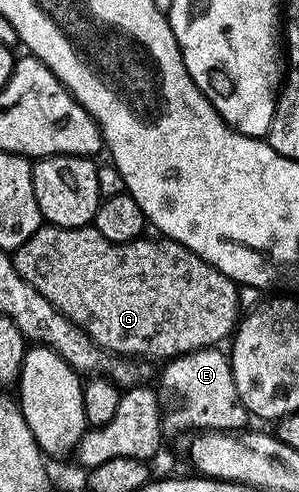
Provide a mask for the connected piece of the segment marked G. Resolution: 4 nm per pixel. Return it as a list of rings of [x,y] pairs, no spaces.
[[[42,225],[16,252],[18,273],[54,309],[85,328],[90,338],[107,351],[121,357],[167,361],[205,347],[216,347],[235,332],[242,318],[240,287],[214,265],[202,261],[198,253],[172,239],[141,237],[132,243],[106,241],[95,225],[54,227]]]

